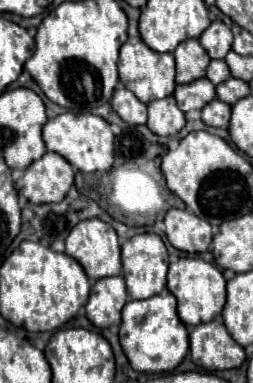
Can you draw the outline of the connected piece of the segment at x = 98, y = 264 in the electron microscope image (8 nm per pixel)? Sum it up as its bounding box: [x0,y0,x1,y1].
[66,219,120,281]

